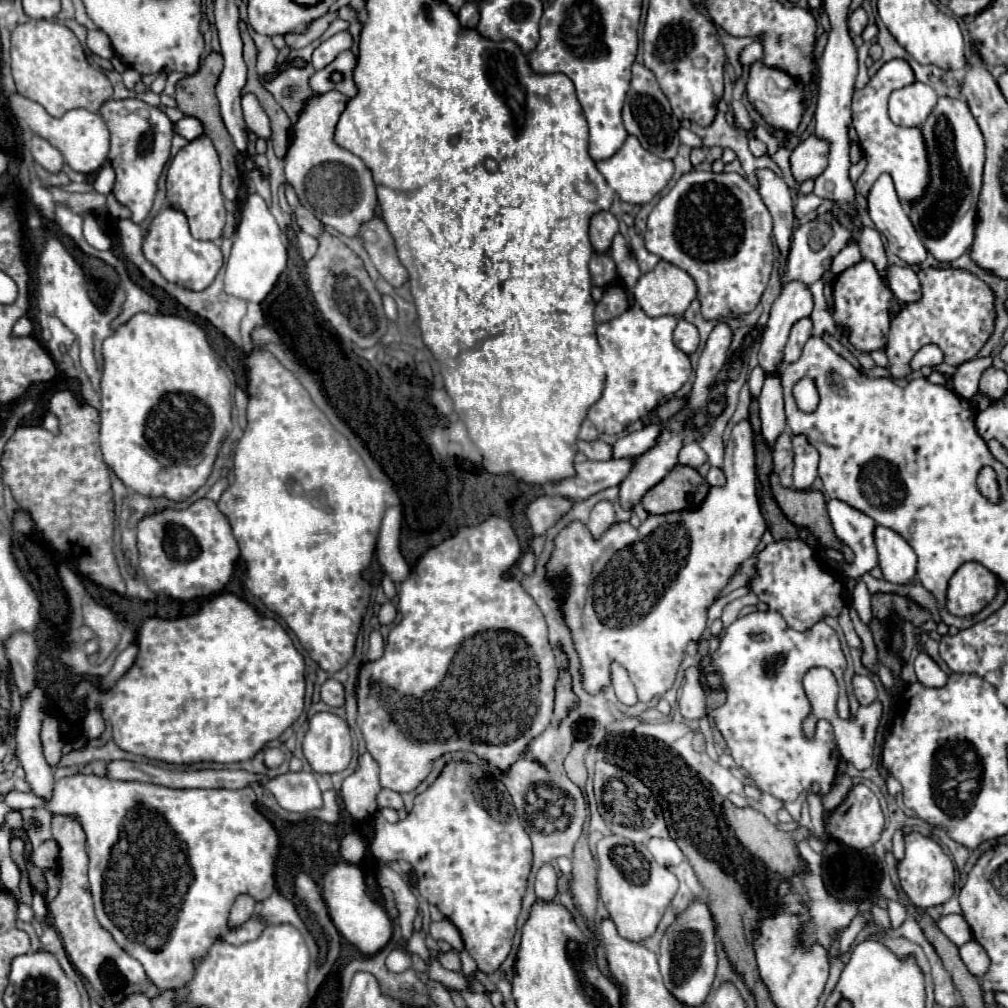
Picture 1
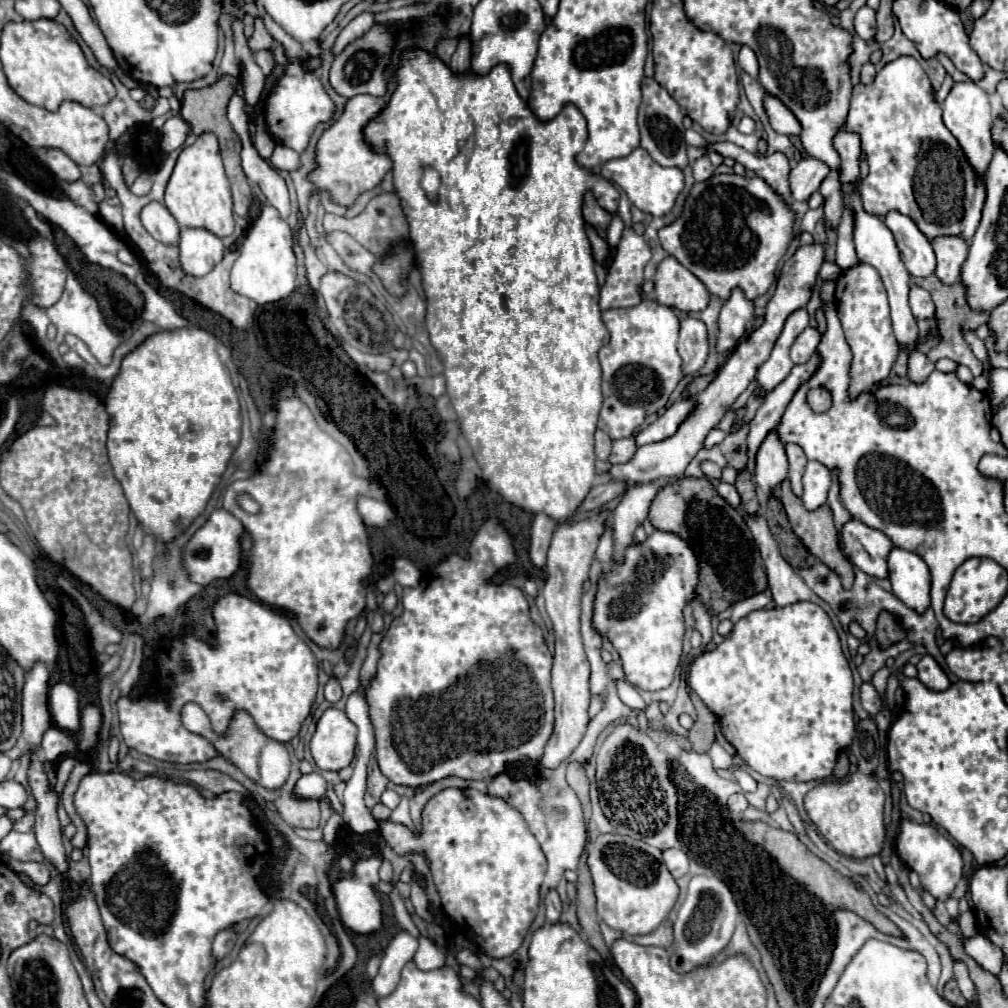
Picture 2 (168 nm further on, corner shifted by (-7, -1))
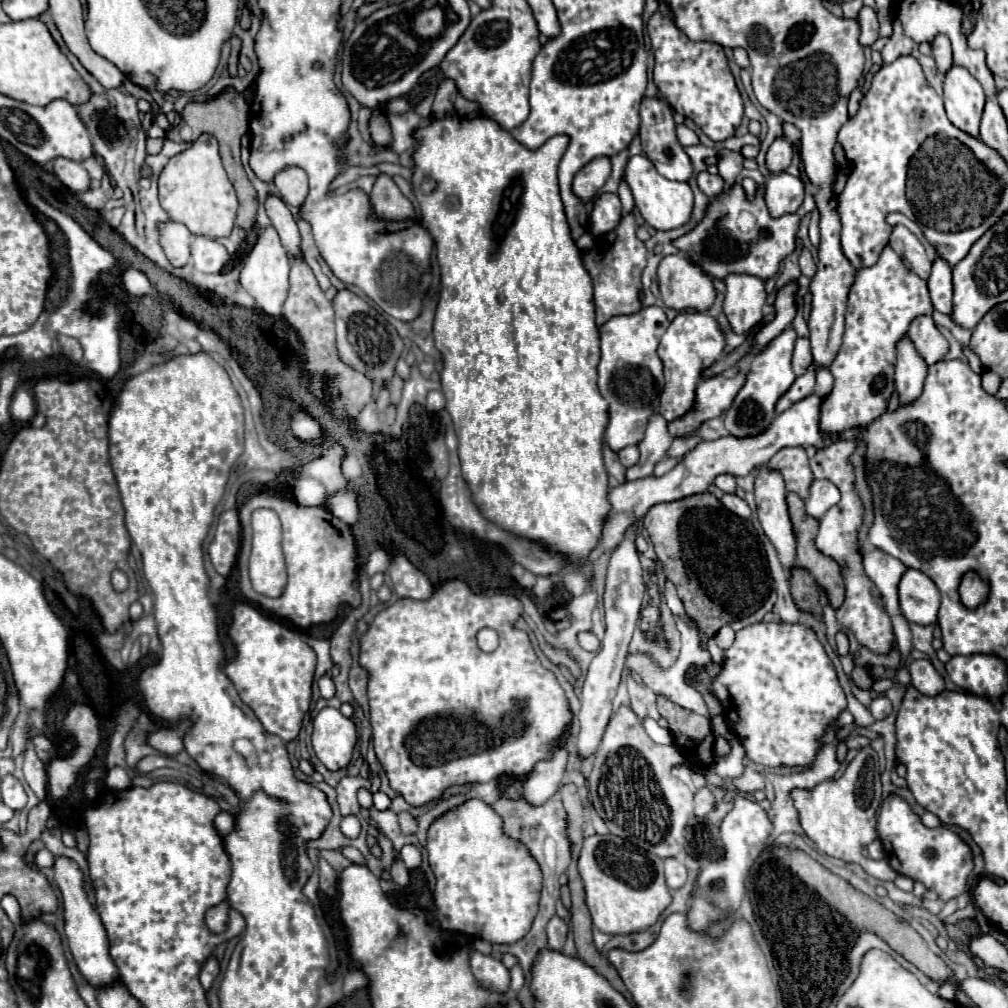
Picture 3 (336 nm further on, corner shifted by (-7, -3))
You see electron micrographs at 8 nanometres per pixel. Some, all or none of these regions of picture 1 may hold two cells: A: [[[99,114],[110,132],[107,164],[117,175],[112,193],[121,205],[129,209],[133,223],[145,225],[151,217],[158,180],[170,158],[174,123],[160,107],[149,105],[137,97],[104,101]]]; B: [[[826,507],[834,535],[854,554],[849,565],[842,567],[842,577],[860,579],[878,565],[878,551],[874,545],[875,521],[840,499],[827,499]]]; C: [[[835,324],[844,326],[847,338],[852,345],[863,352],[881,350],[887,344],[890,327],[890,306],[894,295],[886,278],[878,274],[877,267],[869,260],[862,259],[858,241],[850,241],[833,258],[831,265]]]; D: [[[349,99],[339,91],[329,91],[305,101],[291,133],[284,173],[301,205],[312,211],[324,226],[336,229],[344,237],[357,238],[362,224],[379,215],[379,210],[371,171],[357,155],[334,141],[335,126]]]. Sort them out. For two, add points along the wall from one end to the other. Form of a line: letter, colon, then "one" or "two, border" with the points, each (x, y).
A: one
B: one
C: two, border (862, 259), (845, 268), (833, 279)
D: one

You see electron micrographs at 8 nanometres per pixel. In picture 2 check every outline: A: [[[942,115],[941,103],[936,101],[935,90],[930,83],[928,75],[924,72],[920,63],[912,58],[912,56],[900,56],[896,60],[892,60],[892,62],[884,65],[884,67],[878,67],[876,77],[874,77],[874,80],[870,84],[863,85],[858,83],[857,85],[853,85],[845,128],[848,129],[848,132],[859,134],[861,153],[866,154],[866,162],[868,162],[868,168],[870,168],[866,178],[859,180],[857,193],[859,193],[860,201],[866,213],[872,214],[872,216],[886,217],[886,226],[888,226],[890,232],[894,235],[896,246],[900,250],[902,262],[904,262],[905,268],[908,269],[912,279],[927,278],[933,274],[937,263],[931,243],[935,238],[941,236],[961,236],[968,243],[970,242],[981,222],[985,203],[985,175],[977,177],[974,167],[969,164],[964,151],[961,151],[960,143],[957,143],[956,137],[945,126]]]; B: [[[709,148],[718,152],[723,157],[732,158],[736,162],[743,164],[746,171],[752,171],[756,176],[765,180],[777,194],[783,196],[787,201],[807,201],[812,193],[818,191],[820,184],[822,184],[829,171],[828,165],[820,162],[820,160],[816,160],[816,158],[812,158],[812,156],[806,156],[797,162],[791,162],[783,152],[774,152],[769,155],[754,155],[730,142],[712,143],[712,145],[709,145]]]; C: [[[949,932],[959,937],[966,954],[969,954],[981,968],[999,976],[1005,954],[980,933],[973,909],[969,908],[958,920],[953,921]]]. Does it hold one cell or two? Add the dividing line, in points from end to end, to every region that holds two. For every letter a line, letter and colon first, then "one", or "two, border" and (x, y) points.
A: two, border (884, 215), (891, 210), (903, 213), (931, 242)
B: two, border (792, 162), (787, 175), (791, 199)
C: two, border (954, 921), (957, 923), (958, 928), (967, 936), (979, 932)

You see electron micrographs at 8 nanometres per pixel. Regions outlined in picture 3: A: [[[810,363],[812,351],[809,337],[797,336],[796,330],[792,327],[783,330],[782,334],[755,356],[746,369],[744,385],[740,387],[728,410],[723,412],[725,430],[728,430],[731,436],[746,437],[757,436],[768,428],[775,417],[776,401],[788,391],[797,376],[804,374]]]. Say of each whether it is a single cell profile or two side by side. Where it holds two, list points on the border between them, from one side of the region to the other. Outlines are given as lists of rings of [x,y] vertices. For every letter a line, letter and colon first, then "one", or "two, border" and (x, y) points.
A: two, border (799, 337), (793, 345), (790, 360), (791, 368), (797, 375)

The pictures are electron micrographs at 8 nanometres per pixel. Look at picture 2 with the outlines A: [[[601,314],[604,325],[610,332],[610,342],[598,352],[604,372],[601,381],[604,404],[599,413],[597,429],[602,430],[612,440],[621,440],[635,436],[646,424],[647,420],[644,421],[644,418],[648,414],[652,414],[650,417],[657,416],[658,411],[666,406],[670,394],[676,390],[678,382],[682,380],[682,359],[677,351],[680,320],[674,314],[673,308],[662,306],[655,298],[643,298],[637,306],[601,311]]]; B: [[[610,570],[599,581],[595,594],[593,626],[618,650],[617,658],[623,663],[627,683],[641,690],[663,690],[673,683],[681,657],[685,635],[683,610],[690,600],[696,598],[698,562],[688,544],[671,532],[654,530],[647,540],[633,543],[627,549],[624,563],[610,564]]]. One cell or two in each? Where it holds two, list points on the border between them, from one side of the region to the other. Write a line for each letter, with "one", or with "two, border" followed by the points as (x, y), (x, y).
A: one
B: one

